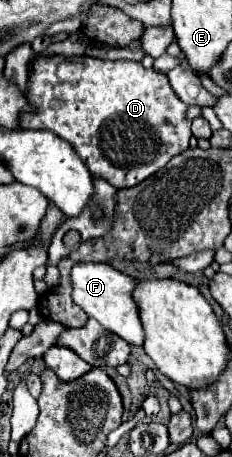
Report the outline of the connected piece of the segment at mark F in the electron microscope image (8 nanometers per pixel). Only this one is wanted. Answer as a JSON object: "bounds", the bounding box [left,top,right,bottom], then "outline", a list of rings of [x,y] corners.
{"bounds":[71,264,145,346],"outline":[[[75,264],[71,270],[73,280],[73,302],[79,304],[87,316],[95,318],[99,324],[103,324],[109,332],[121,336],[131,346],[143,346],[145,332],[139,318],[139,308],[133,300],[133,290],[137,286],[135,278],[115,270],[109,264]]]}

